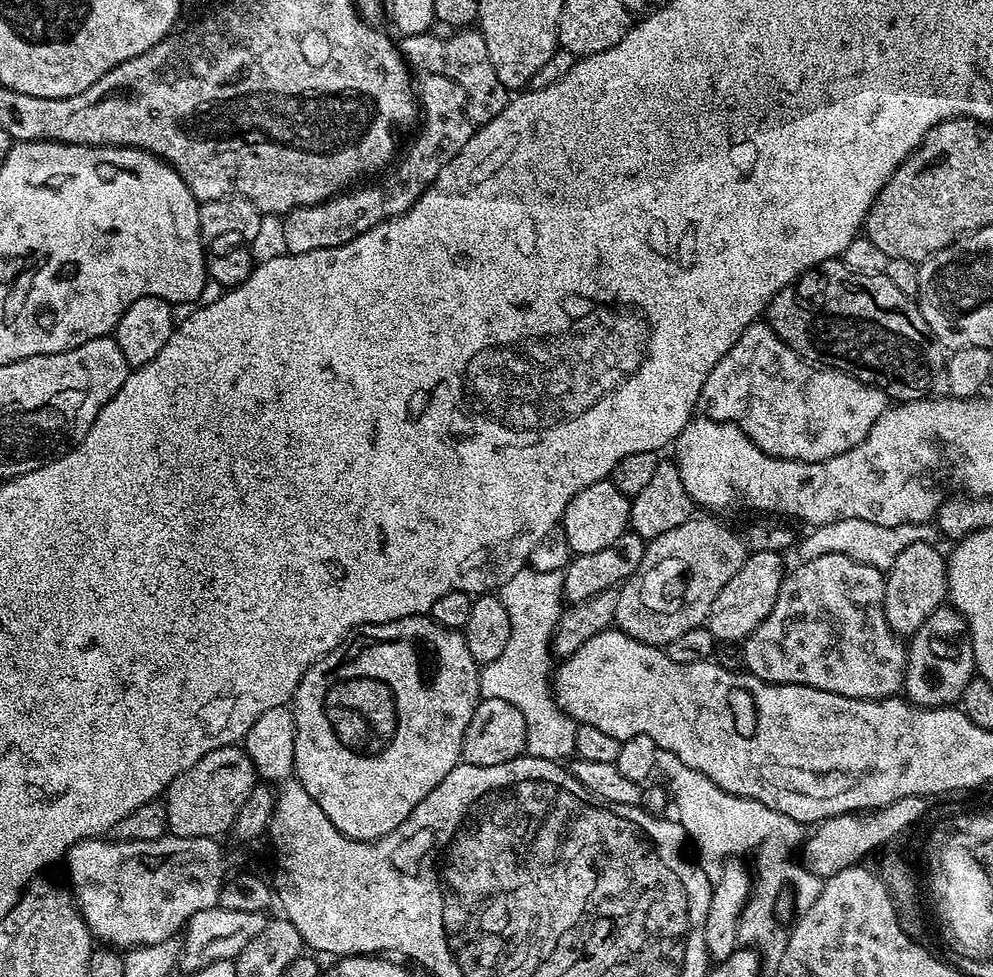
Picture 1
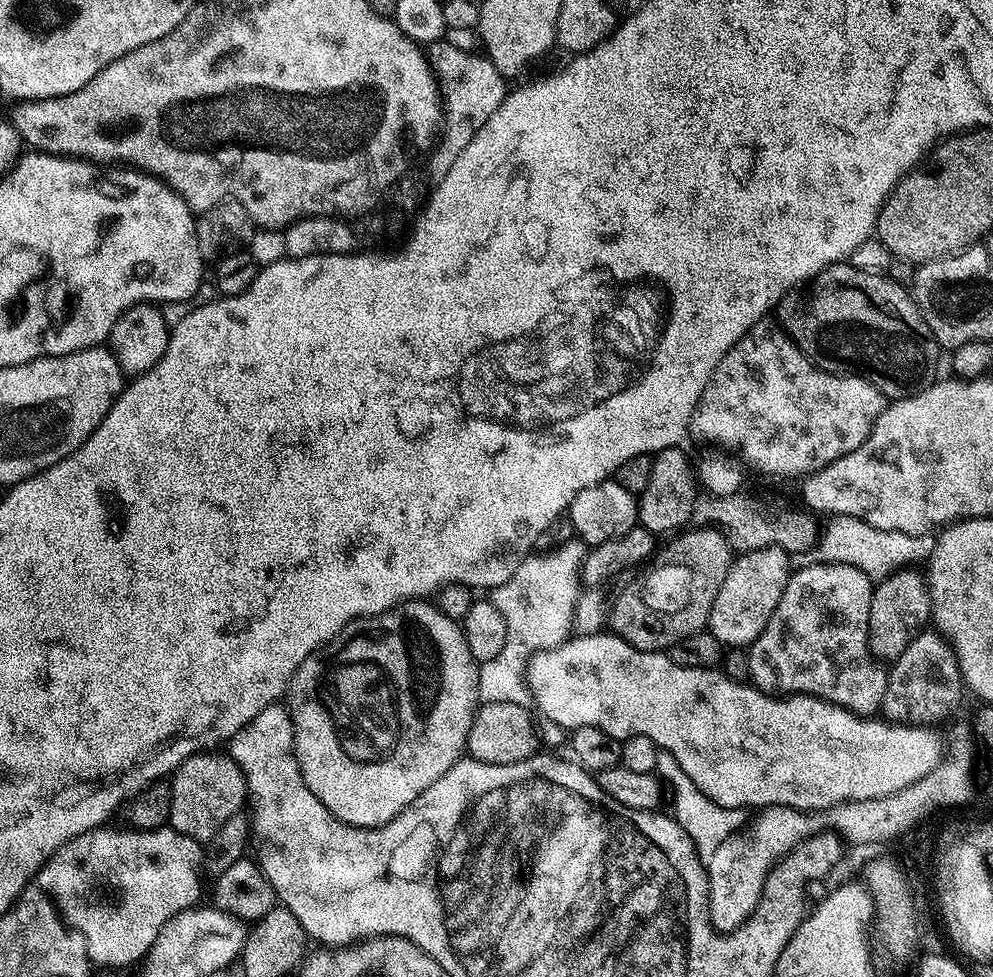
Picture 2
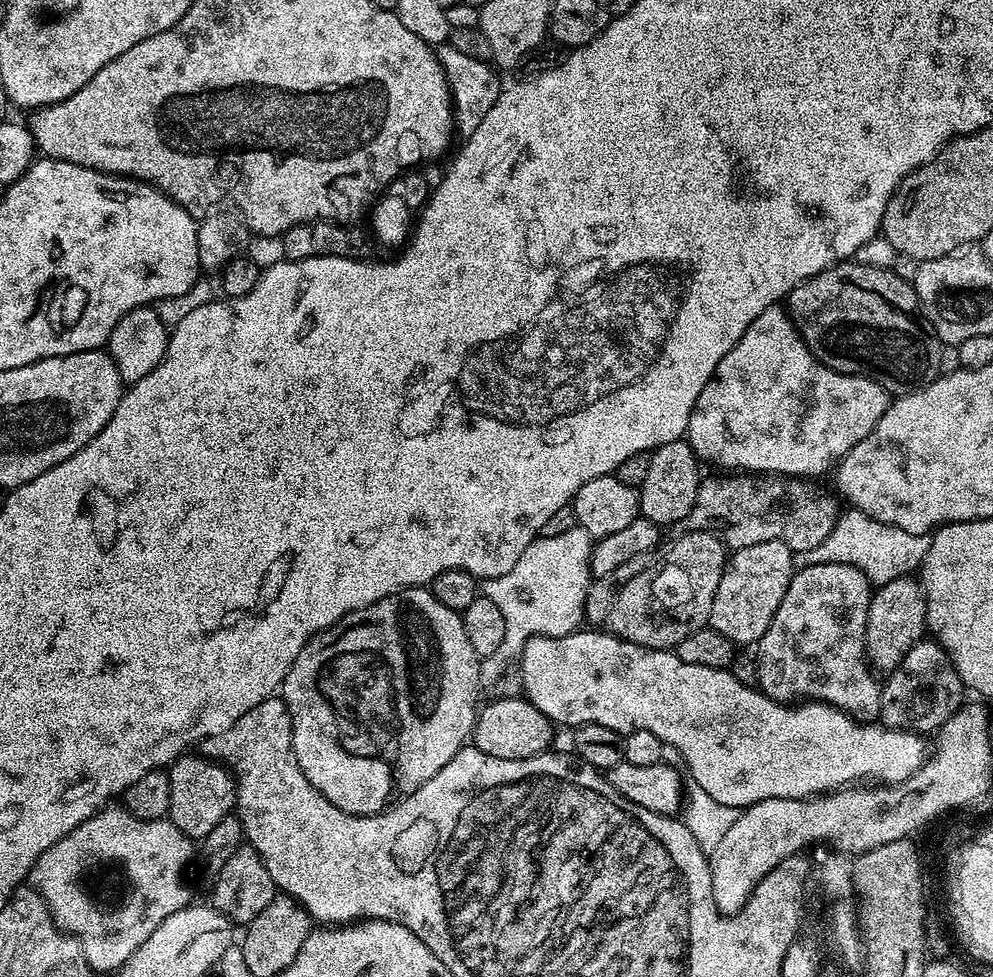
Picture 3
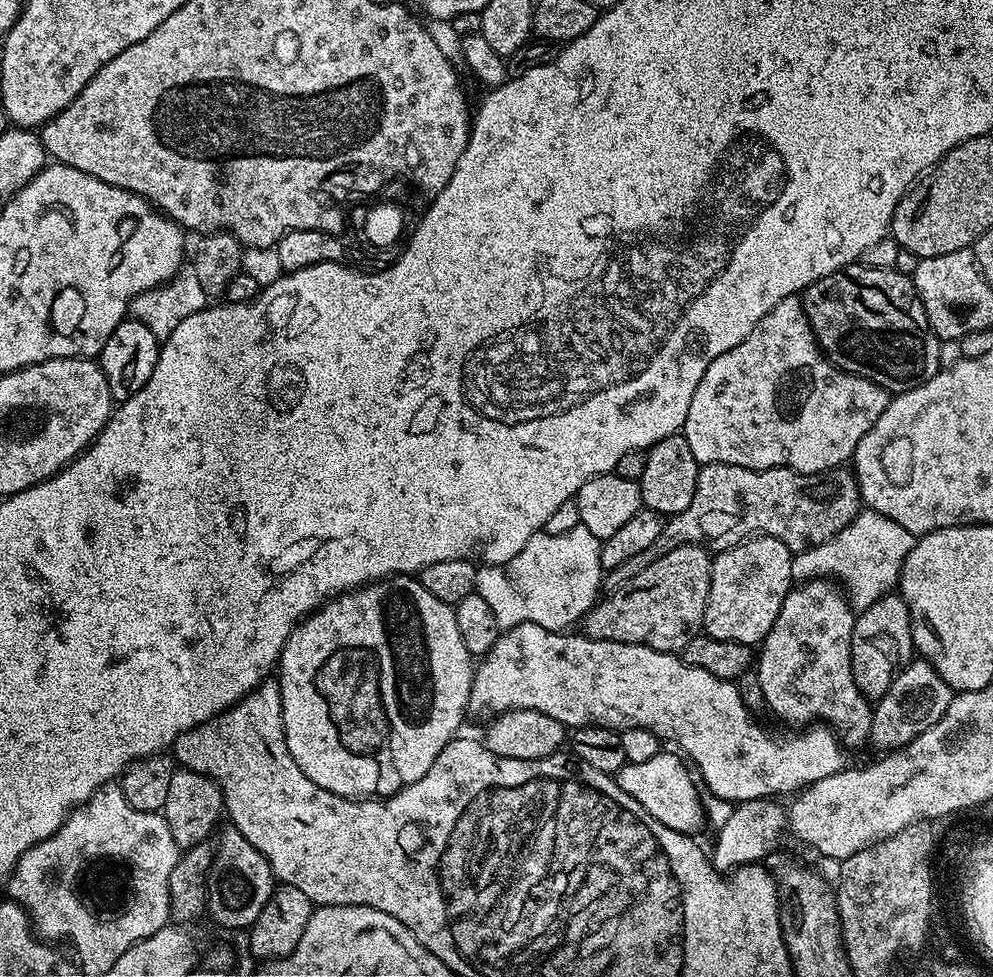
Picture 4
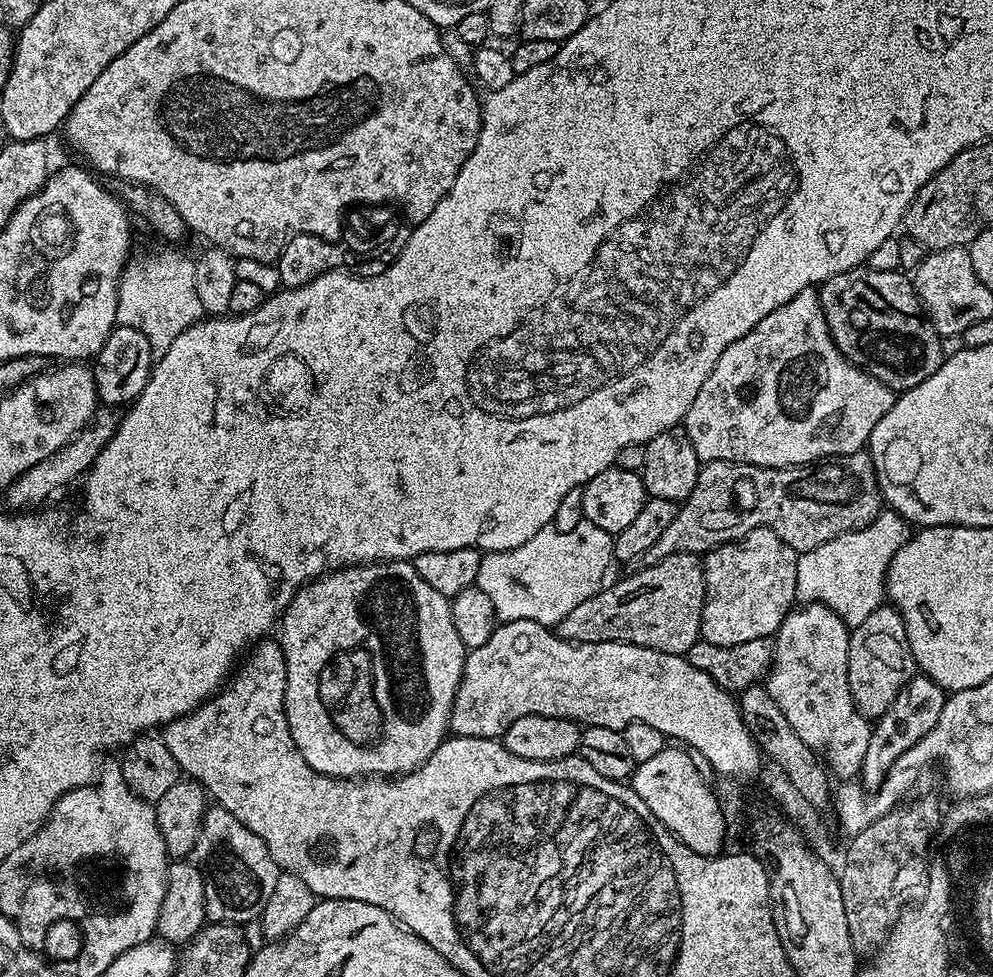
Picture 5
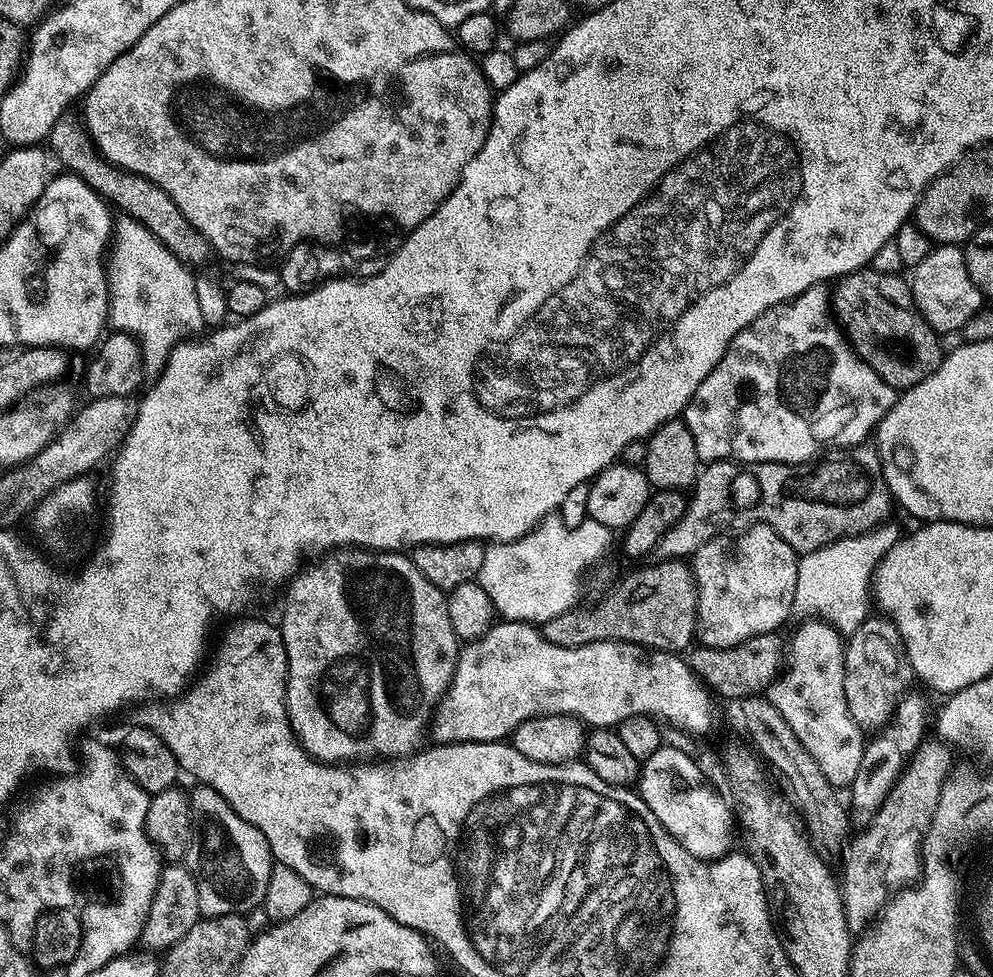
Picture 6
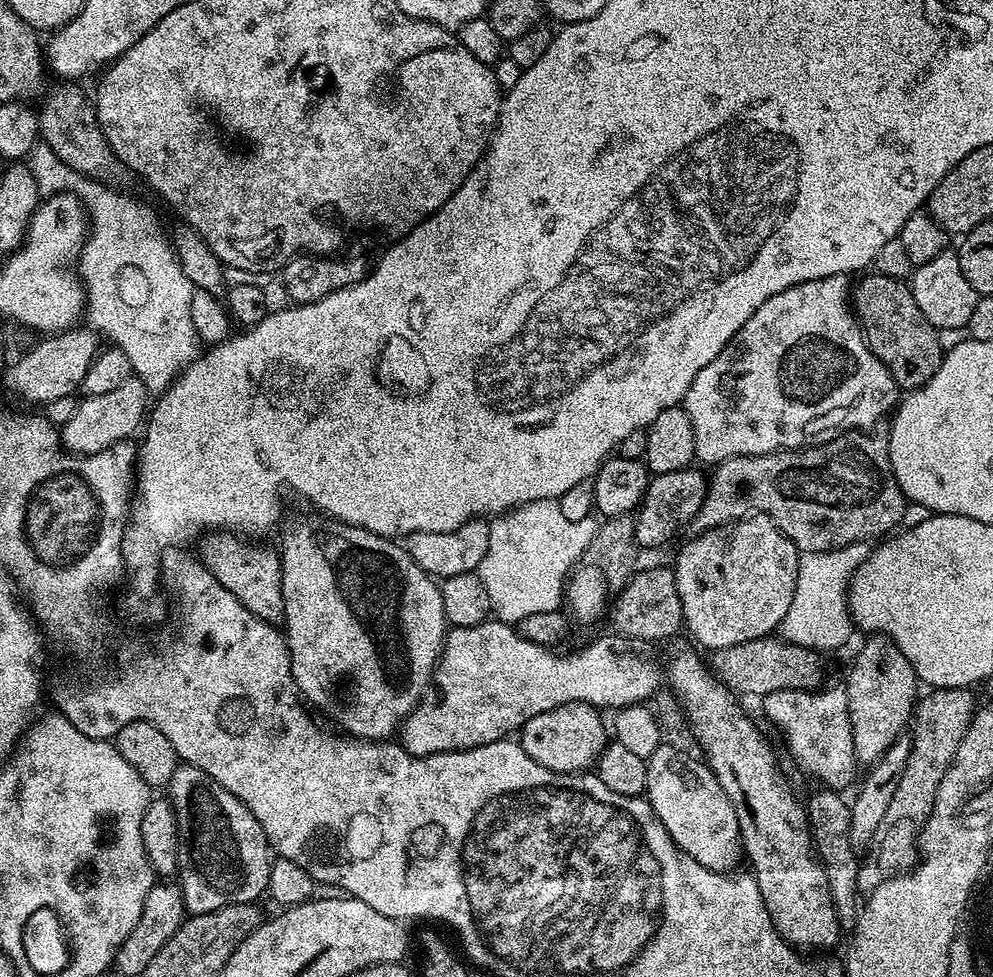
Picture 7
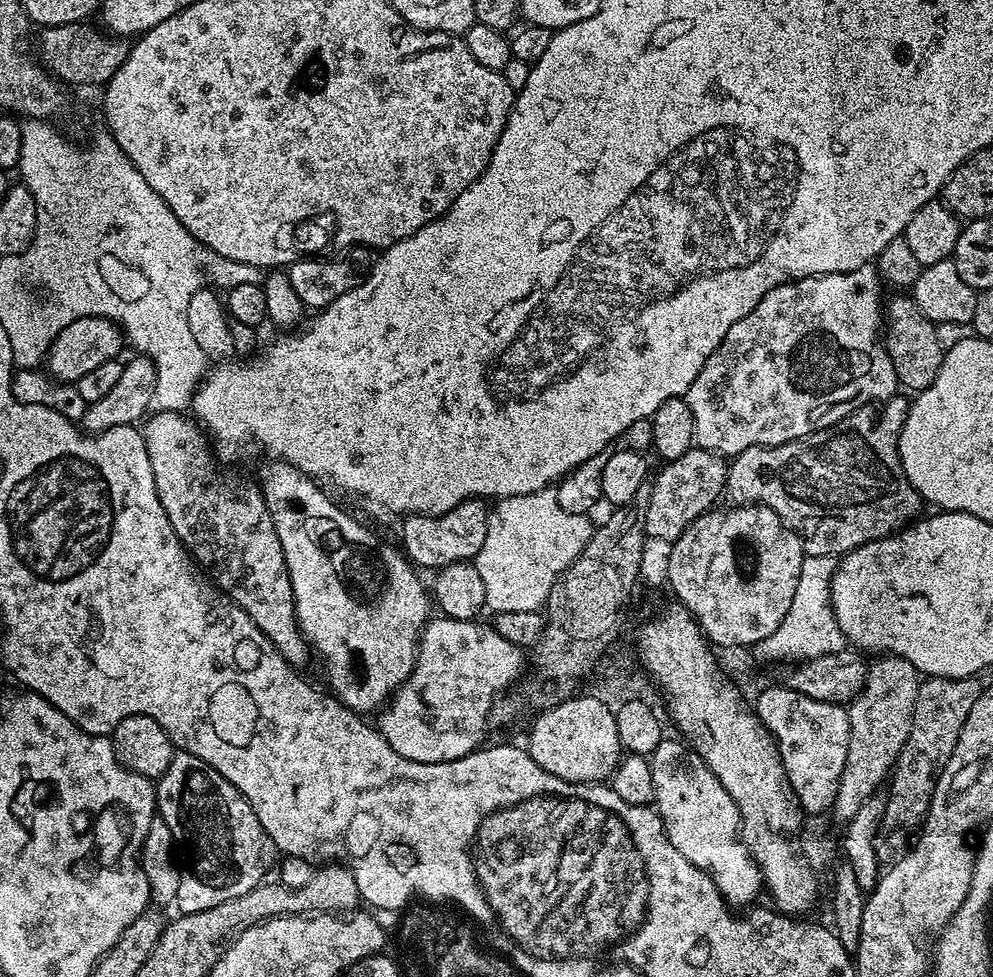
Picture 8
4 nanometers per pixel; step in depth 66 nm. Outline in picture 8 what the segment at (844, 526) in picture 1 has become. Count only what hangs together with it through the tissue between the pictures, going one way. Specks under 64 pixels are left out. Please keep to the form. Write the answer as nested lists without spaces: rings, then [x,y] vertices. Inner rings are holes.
[[[805,556],[802,574],[798,574],[798,590],[794,590],[790,610],[786,610],[786,618],[782,618],[778,630],[774,630],[770,638],[756,644],[758,654],[764,655],[770,662],[803,662],[831,652],[845,651],[846,641],[832,609],[832,575],[837,567],[835,556]]]

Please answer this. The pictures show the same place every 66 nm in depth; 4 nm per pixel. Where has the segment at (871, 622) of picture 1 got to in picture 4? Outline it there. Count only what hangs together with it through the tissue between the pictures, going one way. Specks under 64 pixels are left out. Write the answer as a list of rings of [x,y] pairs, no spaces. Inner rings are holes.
[[[831,579],[797,583],[786,594],[782,602],[782,610],[778,610],[778,618],[774,618],[774,626],[770,626],[770,634],[766,634],[766,638],[759,645],[758,659],[754,664],[767,711],[770,710],[774,715],[796,724],[792,726],[827,722],[849,749],[869,743],[868,735],[873,710],[868,697],[856,685],[852,669],[852,631],[856,617],[857,613],[847,595]]]

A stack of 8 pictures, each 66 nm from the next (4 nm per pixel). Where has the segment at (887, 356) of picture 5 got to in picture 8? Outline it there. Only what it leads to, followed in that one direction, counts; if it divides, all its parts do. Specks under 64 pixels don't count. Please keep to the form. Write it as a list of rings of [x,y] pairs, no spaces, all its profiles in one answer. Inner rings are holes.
[[[896,294],[892,301],[886,304],[886,323],[882,328],[882,343],[890,362],[894,362],[894,374],[901,385],[909,388],[912,394],[926,390],[938,378],[938,370],[944,361],[946,349],[940,344],[937,325],[932,323],[922,310],[918,310],[916,301],[908,294]]]

